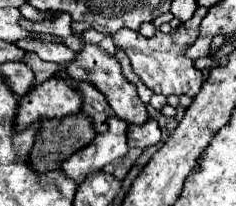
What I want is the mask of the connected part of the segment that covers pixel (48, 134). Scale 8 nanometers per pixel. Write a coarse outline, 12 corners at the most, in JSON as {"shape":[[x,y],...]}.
{"shape":[[82,111],[44,121],[28,165],[54,171],[96,131]]}

